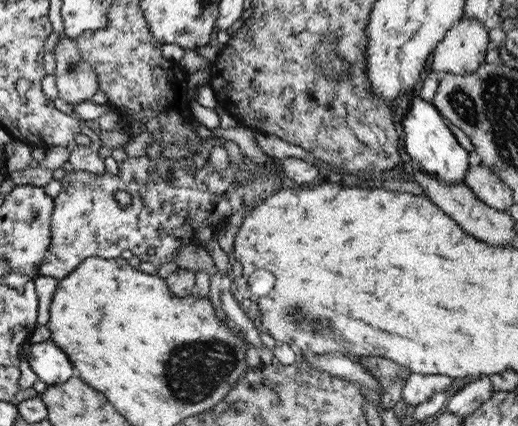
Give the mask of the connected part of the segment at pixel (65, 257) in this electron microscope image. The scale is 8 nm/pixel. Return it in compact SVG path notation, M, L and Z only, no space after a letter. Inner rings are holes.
M128 157L117 164L117 176L109 175L105 168L103 169L103 173L99 175L89 173L88 171L70 171L65 173L65 176L59 179L61 180L61 189L59 189L59 194L53 198L53 210L51 210L51 222L49 222L49 248L47 248L47 256L41 260L41 266L39 266L40 270L38 272L40 275L53 277L58 280L65 277L65 275L70 271L73 271L73 268L78 267L79 263L82 263L86 258L94 256L101 259L114 259L120 257L121 253L125 250L130 251L139 262L150 263L156 268L161 267L165 263L173 262L180 247L183 247L184 245L199 246L197 230L200 227L210 227L213 232L219 233L228 223L229 218L236 211L239 211L243 205L247 206L247 211L251 211L251 209L257 206L257 204L261 204L265 198L269 198L269 196L275 194L277 189L290 186L277 167L272 164L258 168L248 168L250 176L247 178L247 183L245 183L245 185L233 185L234 171L236 171L236 166L230 162L228 163L228 167L223 170L216 170L215 168L212 168L211 164L207 164L206 166L204 165L201 169L190 169L189 167L179 165L179 162L177 161L170 163L167 158L162 157L159 157L159 159L150 159L148 157ZM117 191L124 191L129 195L129 205L119 205L119 203L115 201L115 192Z

